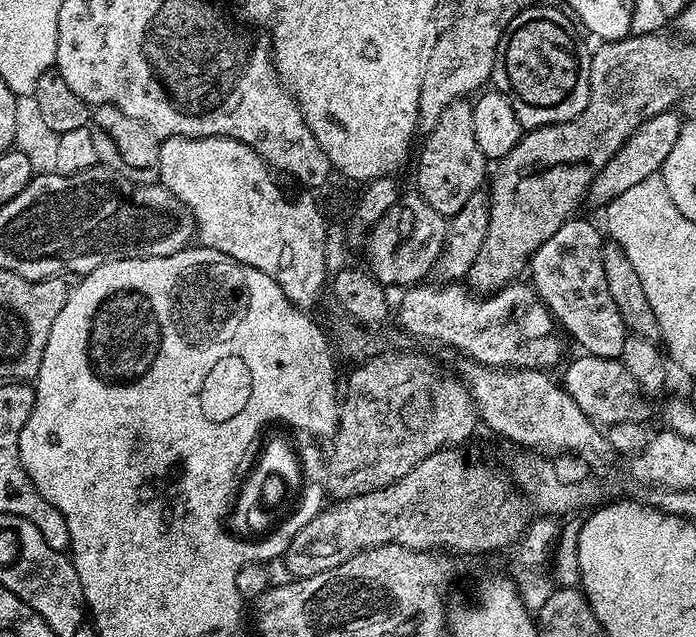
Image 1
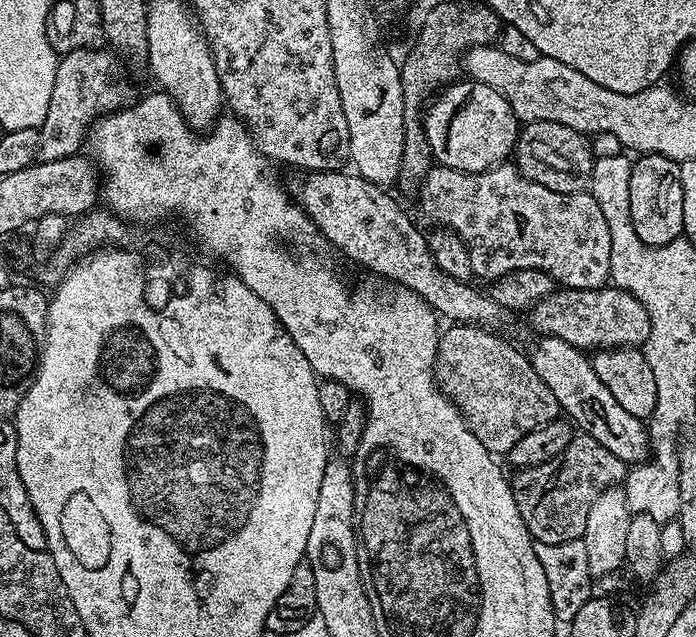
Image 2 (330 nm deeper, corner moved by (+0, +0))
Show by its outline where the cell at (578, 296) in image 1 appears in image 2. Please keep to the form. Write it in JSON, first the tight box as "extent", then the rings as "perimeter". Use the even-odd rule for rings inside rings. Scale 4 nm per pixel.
{"extent":[419,162,610,288],"perimeter":[[[505,162],[499,164],[496,168],[491,168],[485,172],[463,172],[462,170],[454,170],[443,166],[433,166],[419,181],[420,188],[420,208],[433,220],[433,225],[447,226],[453,232],[459,234],[462,242],[466,246],[466,250],[470,254],[470,266],[472,267],[473,277],[481,276],[485,282],[491,282],[502,278],[508,272],[514,270],[526,270],[533,268],[534,270],[542,270],[546,274],[550,274],[553,281],[557,285],[566,288],[602,288],[609,283],[610,276],[610,231],[606,226],[606,218],[602,214],[602,206],[598,206],[598,202],[592,197],[591,191],[571,192],[570,194],[562,194],[554,190],[546,190],[546,186],[538,186],[538,182],[530,182],[520,173],[515,163]]]}

